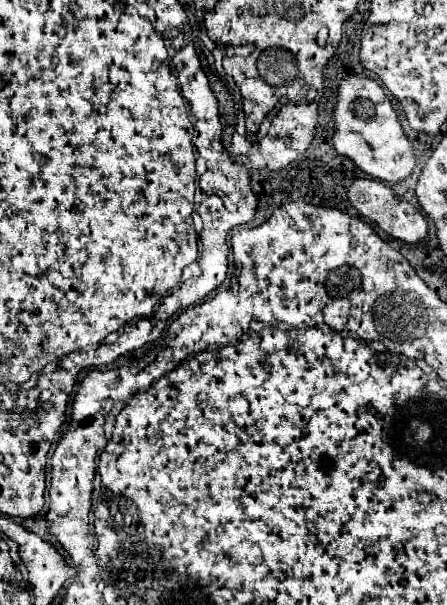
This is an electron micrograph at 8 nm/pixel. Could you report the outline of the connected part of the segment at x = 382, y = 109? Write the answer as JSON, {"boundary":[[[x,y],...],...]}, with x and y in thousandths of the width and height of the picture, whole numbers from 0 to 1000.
{"boundary":[[[781,124],[781,131],[767,131],[745,190],[749,246],[794,266],[808,283],[866,302],[893,302],[924,286],[933,273],[924,236],[906,223],[893,187],[884,183],[875,164],[861,157],[843,134],[808,124]]]}

